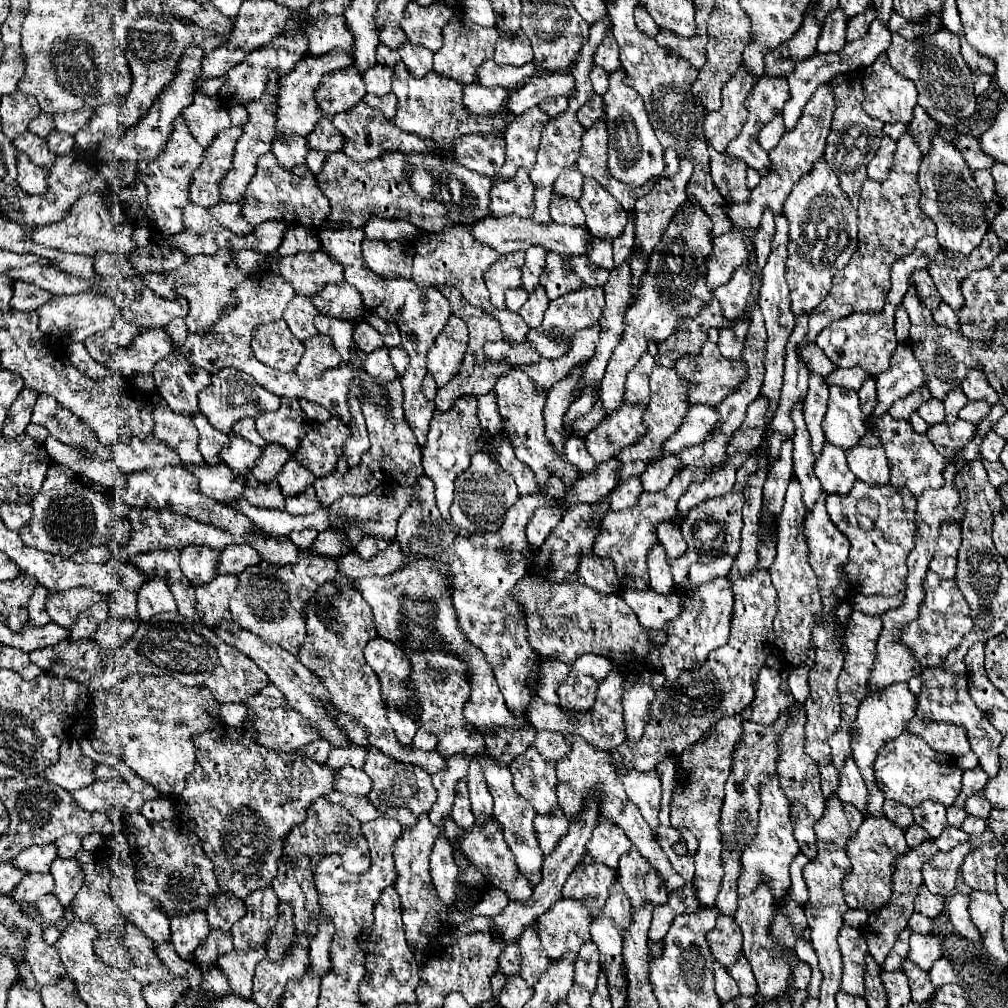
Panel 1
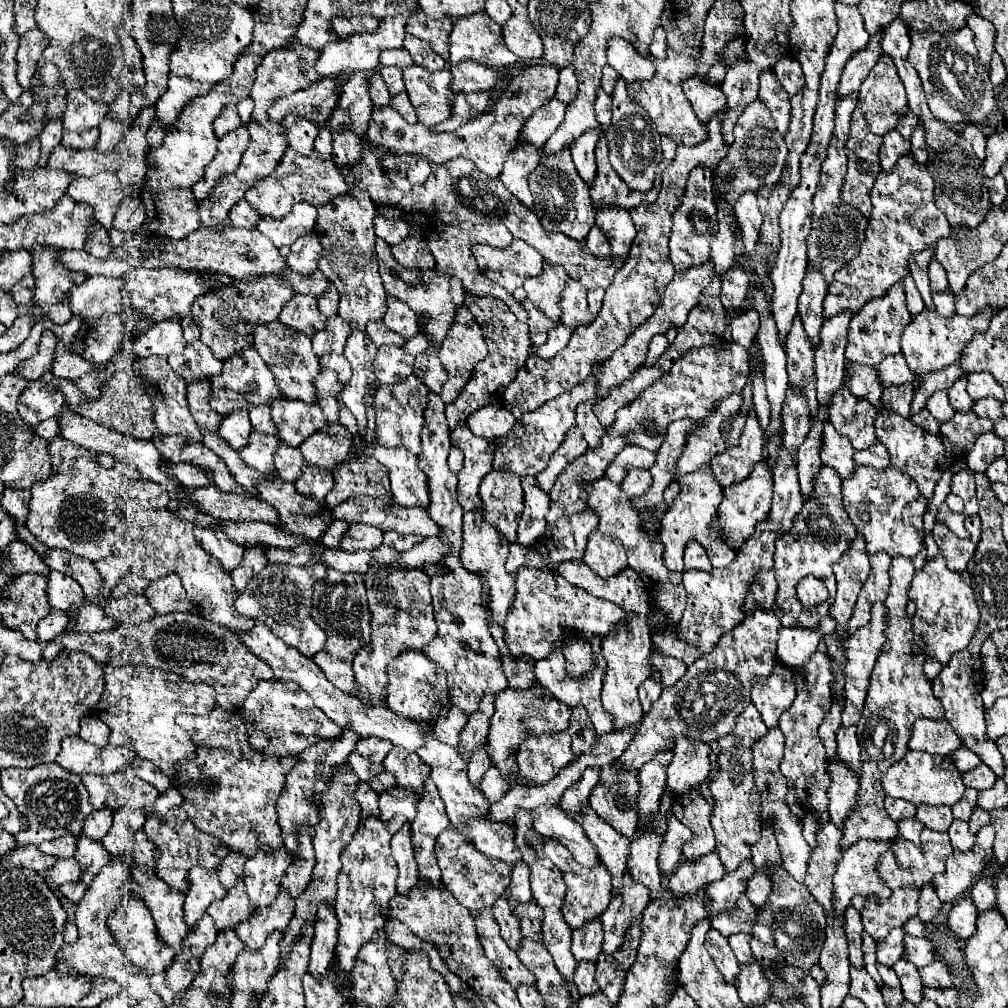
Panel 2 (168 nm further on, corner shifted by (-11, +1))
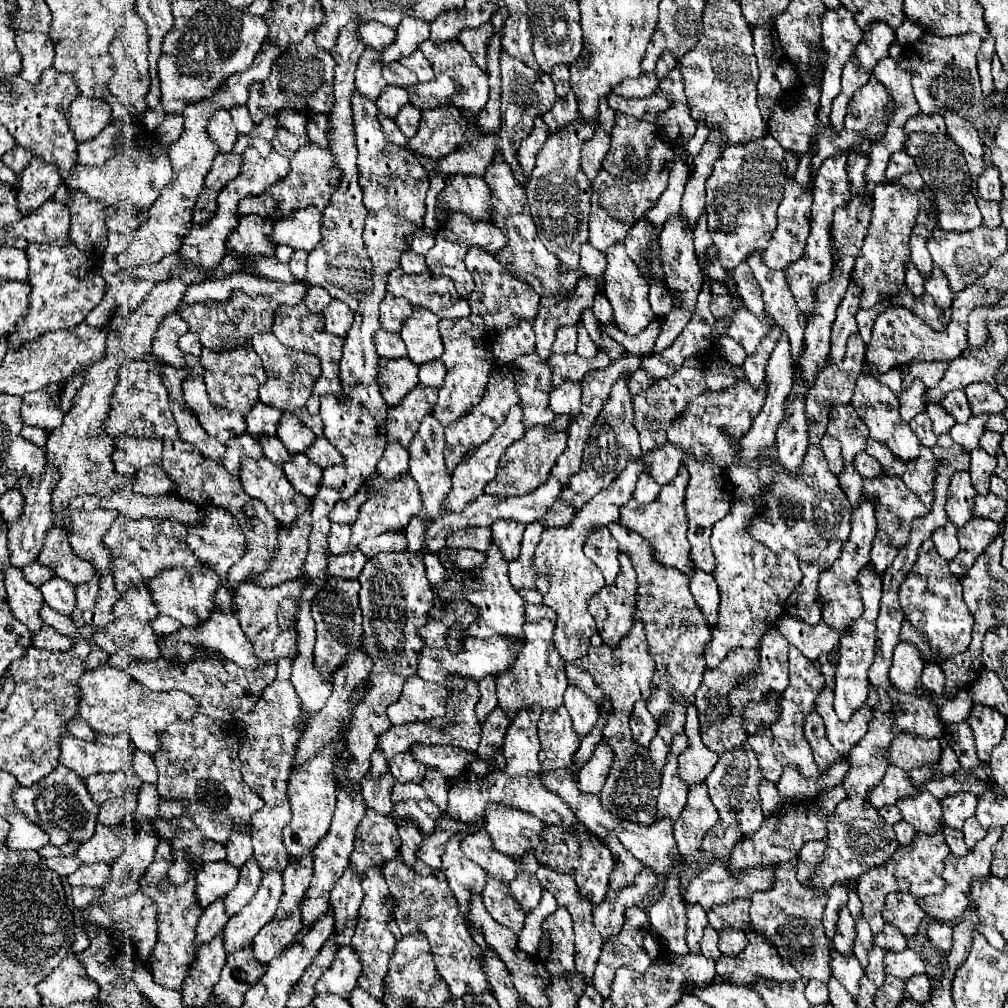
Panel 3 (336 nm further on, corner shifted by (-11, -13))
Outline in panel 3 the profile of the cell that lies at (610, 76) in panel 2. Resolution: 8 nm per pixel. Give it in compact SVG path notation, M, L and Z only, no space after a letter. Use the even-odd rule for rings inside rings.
M609 93L607 101L609 101L609 107L623 111L627 115L633 115L638 119L647 119L647 121L655 121L657 111L665 111L665 107L669 105L665 95L661 95L661 93L653 93L642 99L625 99L615 93Z

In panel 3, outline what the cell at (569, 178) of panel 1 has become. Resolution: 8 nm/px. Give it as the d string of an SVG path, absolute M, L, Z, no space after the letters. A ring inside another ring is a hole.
M597 127L593 139L589 139L585 143L585 147L581 149L581 169L585 171L587 179L593 183L593 179L597 177L599 169L601 169L601 161L605 159L607 151L609 151L609 135L605 131L601 131L601 127Z

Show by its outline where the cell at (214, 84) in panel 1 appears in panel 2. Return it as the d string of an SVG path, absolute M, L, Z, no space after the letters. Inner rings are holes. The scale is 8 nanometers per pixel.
M253 53L241 55L235 63L231 77L215 85L207 95L189 101L189 105L185 105L185 109L181 111L181 117L177 117L177 121L169 127L163 145L157 149L149 149L145 185L141 187L141 201L147 211L143 231L139 231L143 237L159 235L167 239L181 239L187 233L201 227L197 201L193 197L191 187L203 177L205 167L211 163L211 159L217 153L213 119L221 113L225 105L237 105L239 101L249 97L257 65L261 65L259 55Z

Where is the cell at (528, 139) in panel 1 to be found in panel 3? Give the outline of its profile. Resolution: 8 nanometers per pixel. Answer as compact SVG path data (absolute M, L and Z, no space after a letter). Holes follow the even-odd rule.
M569 91L563 99L557 99L555 105L541 117L543 123L547 125L549 133L557 133L559 129L563 129L565 125L573 123L575 119L579 117L579 111L577 111L577 101L573 99L573 91Z

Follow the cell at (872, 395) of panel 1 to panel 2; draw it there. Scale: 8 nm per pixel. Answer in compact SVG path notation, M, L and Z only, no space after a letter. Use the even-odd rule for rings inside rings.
M905 383L901 387L887 387L883 391L883 401L885 401L885 409L899 413L901 417L909 417L909 409L911 409L911 399L913 399L915 387L913 383Z

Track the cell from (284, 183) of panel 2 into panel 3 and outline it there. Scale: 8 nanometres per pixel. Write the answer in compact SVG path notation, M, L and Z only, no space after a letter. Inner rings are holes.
M310 143L310 145L301 148L290 160L289 173L281 183L275 183L263 195L245 197L239 203L239 215L257 213L257 215L261 215L265 219L277 221L277 219L293 215L295 211L311 207L311 205L317 207L319 211L323 211L323 207L329 205L329 199L331 199L333 191L338 187L341 175L343 175L343 171L333 161L329 149L319 149L317 145Z

